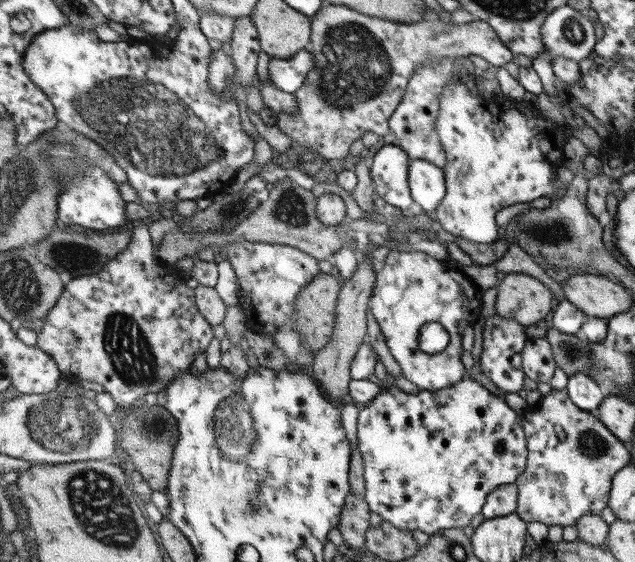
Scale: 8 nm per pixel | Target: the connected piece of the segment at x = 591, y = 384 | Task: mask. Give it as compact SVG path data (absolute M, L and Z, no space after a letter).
M582 372L567 377L565 392L578 409L588 413L595 413L605 397L596 382Z

